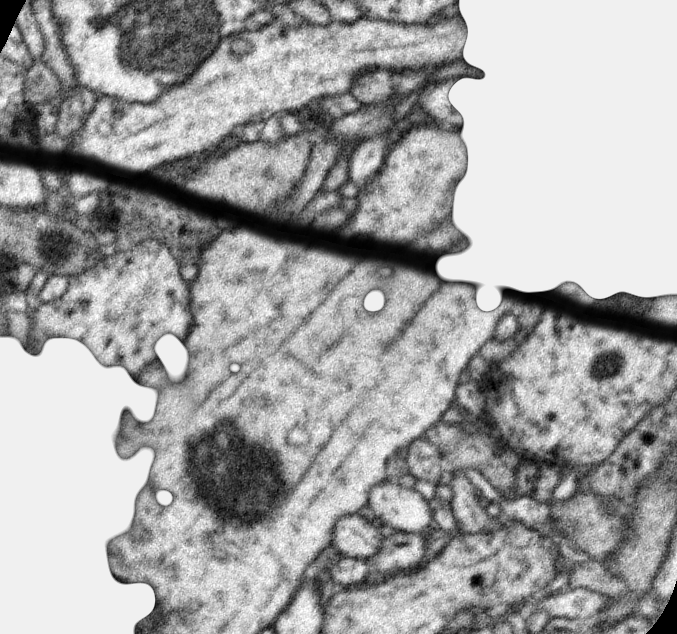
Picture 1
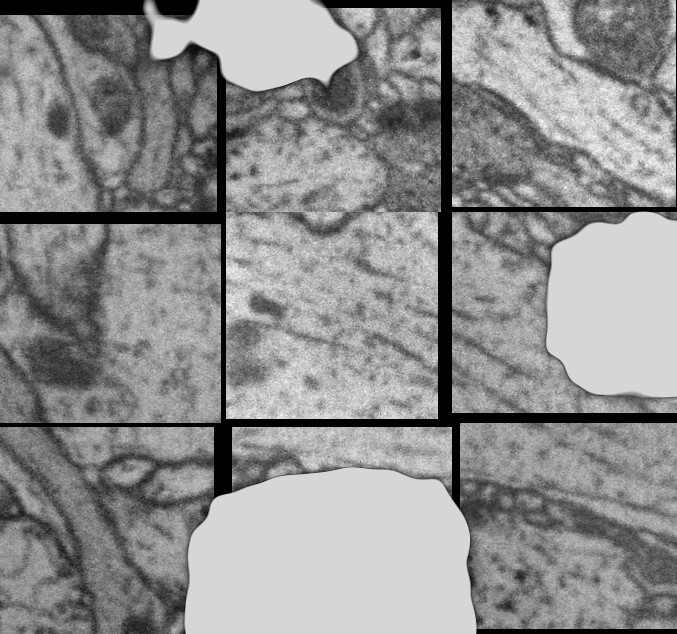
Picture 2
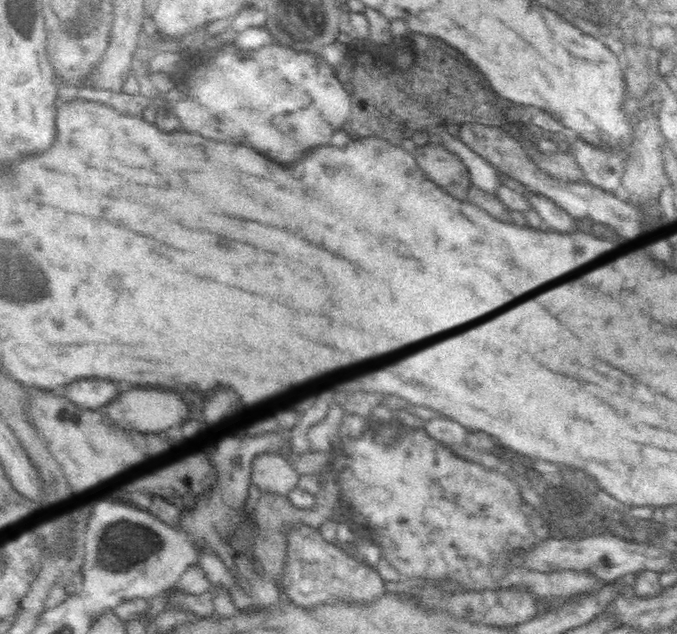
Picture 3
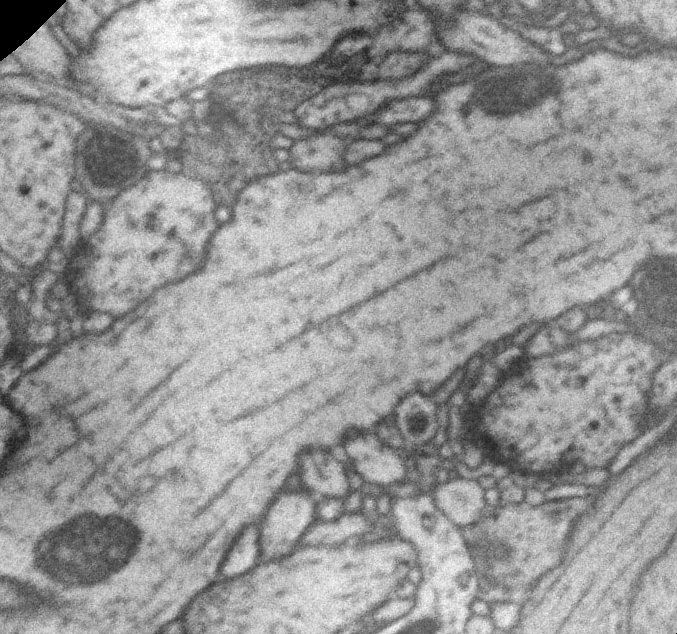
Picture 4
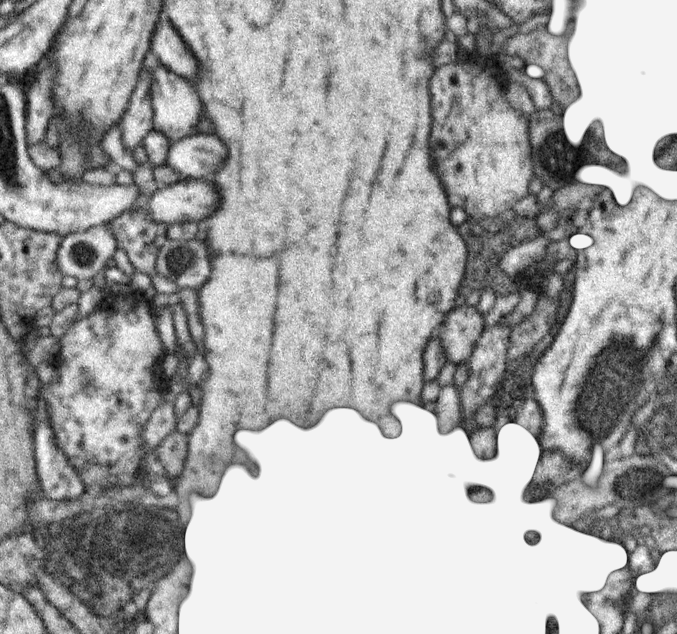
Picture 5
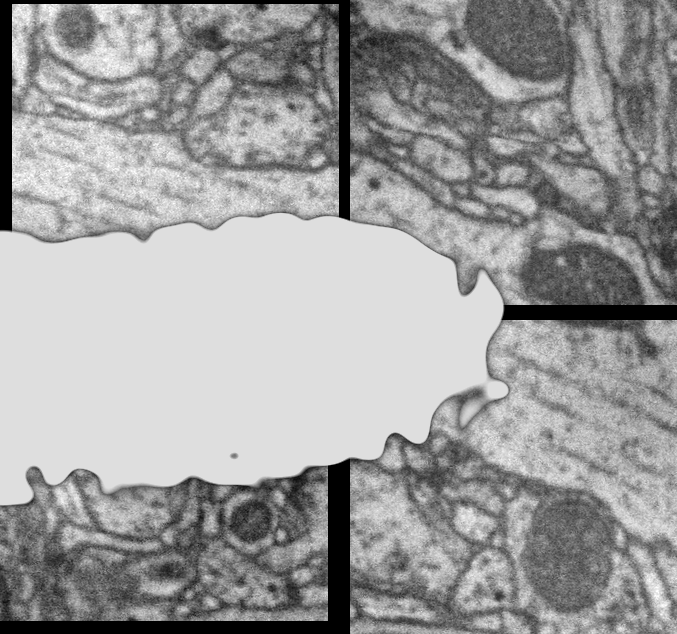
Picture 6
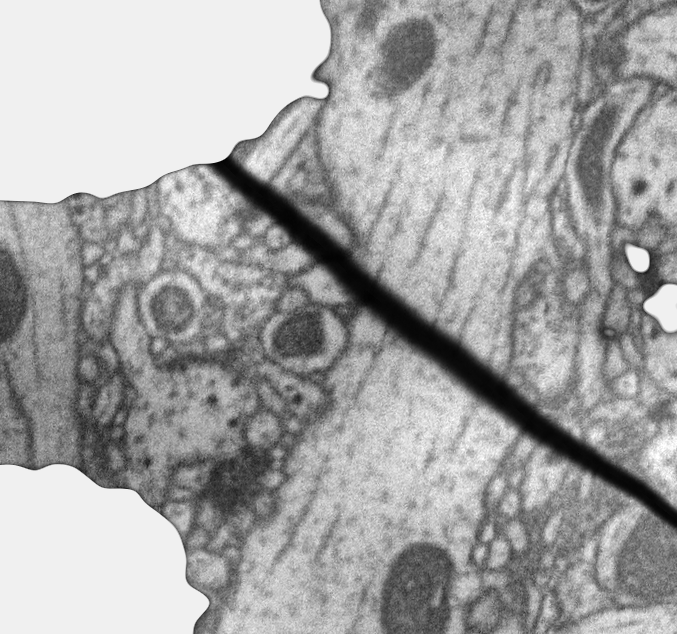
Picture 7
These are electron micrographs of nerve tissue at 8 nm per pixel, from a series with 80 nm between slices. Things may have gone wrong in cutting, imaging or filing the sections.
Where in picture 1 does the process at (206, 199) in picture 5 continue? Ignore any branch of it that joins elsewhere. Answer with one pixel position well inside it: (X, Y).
(400, 507)

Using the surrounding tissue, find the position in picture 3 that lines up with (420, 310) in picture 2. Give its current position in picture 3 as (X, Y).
(377, 251)

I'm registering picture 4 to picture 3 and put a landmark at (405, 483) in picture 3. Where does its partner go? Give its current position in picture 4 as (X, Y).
(547, 407)

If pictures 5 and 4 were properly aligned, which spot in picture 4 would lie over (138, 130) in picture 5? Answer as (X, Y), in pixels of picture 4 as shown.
(330, 526)

